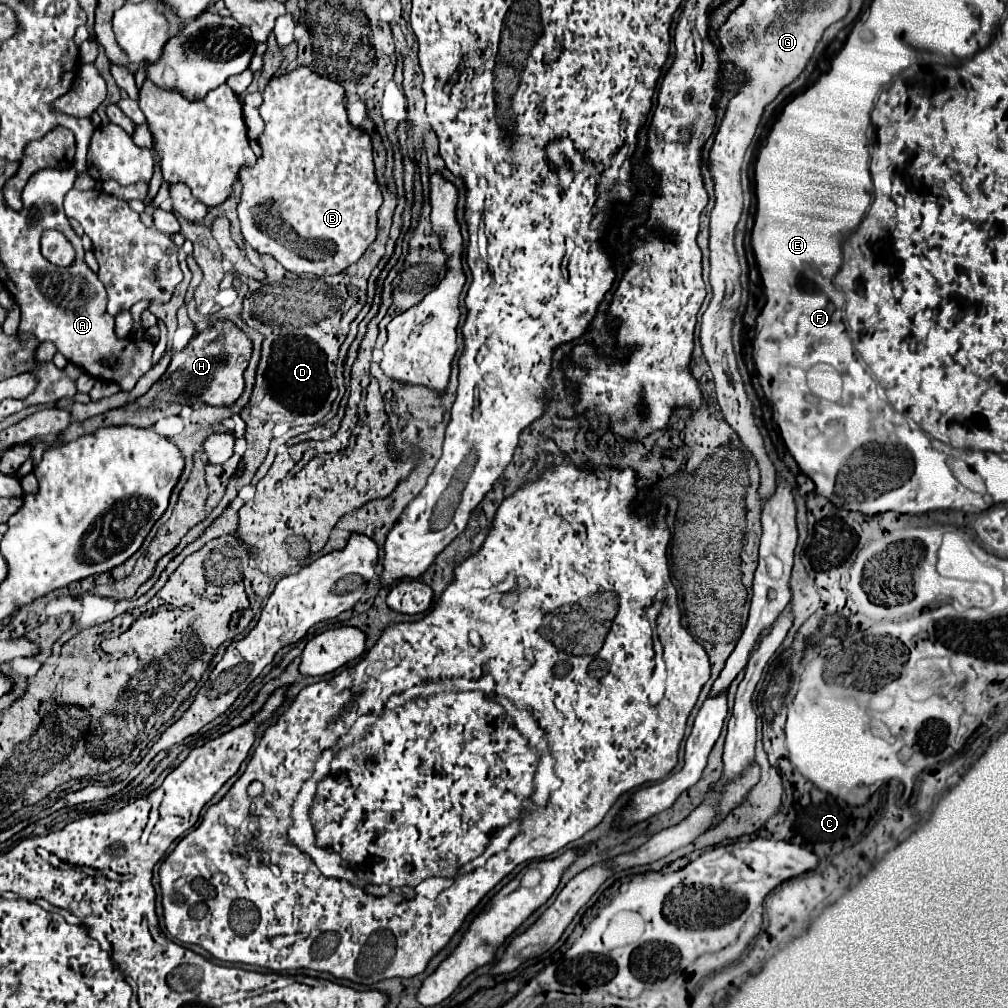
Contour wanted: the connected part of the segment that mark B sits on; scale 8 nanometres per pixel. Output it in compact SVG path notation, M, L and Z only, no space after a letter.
M299 67L295 71L273 77L271 83L267 85L265 93L263 93L263 103L259 107L259 115L265 121L265 131L259 135L259 147L263 149L263 155L257 159L257 163L253 167L241 171L243 193L241 193L241 203L239 203L239 221L241 221L241 233L243 233L245 241L257 253L271 255L273 259L277 259L291 273L313 273L313 275L321 277L321 275L337 275L337 273L345 271L349 265L359 261L361 255L365 253L365 249L377 239L377 211L383 203L383 195L381 195L381 189L379 189L377 179L375 179L371 135L365 129L353 127L349 123L347 109L345 109L345 89L343 89L343 85L321 77L319 73L315 73L309 67Z

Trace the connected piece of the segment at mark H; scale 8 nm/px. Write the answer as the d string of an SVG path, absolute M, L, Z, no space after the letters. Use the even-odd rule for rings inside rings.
M217 319L211 327L199 331L187 347L183 347L179 353L173 355L171 365L167 369L167 373L139 399L135 399L133 403L119 407L119 409L111 409L103 415L85 419L81 421L73 421L69 425L69 429L65 429L55 445L63 445L69 443L81 435L87 433L95 433L95 429L101 427L111 427L111 425L135 425L135 427L153 427L159 419L169 417L169 415L179 415L183 409L183 403L203 403L203 405L213 405L213 407L231 407L243 393L245 389L245 369L249 365L253 353L253 343L249 339L249 335L245 335L245 331L241 331L233 321L229 319Z

